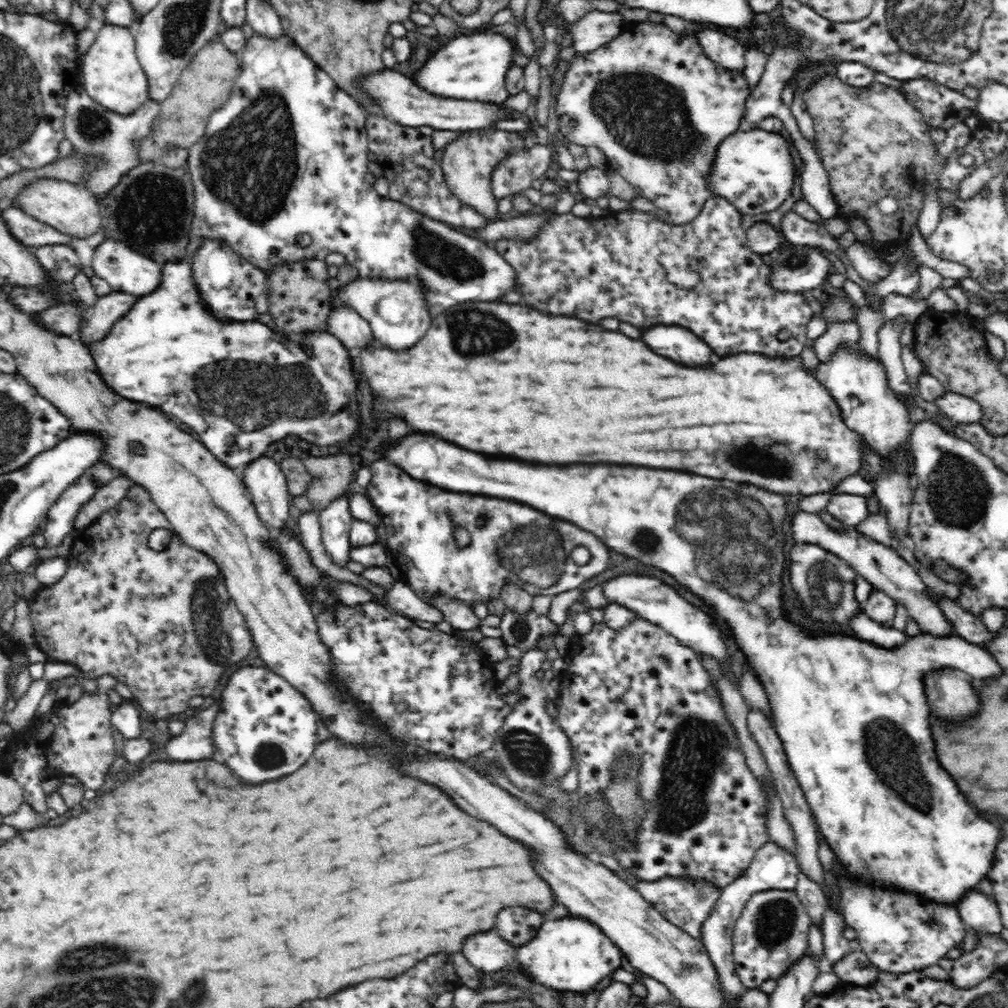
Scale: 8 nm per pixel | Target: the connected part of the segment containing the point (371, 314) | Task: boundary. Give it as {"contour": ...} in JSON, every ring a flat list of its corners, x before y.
{"contour":[[357,278,354,282,331,292,330,309,354,309,363,320,368,322,371,327,373,338,378,339,378,343,386,346,394,346,394,350,406,350,406,346,414,346,414,342,420,342,420,338,424,336,424,332,432,326,432,311,429,306,429,298,427,298,427,287,420,285,418,279,407,279,406,281,390,281,388,279,368,279]]}

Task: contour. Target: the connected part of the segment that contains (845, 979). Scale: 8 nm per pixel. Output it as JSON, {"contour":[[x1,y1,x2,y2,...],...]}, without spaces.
{"contour":[[852,950,850,954,838,960,834,967,829,968,835,971,842,983,851,983,857,986,874,982,880,971,862,950]]}

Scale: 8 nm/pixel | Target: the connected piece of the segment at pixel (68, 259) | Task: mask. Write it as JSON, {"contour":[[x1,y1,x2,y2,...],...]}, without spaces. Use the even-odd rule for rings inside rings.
{"contour":[[70,245,41,246,32,251,53,281,69,284,83,270,78,254]]}

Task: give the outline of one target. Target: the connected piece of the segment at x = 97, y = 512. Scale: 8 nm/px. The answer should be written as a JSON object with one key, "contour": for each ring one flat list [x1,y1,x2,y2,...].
{"contour":[[127,476,113,478,108,485,100,488,92,501,88,502,78,516,74,519,73,529,79,530,90,526,97,518,100,518,109,508,118,504,128,492,128,488,134,485,133,480]]}

